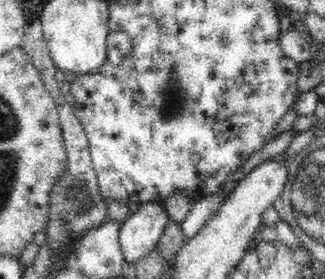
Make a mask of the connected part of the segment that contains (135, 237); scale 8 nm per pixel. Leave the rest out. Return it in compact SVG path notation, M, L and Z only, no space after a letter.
M146 201L120 227L120 248L128 263L136 263L157 248L170 221L161 202Z

